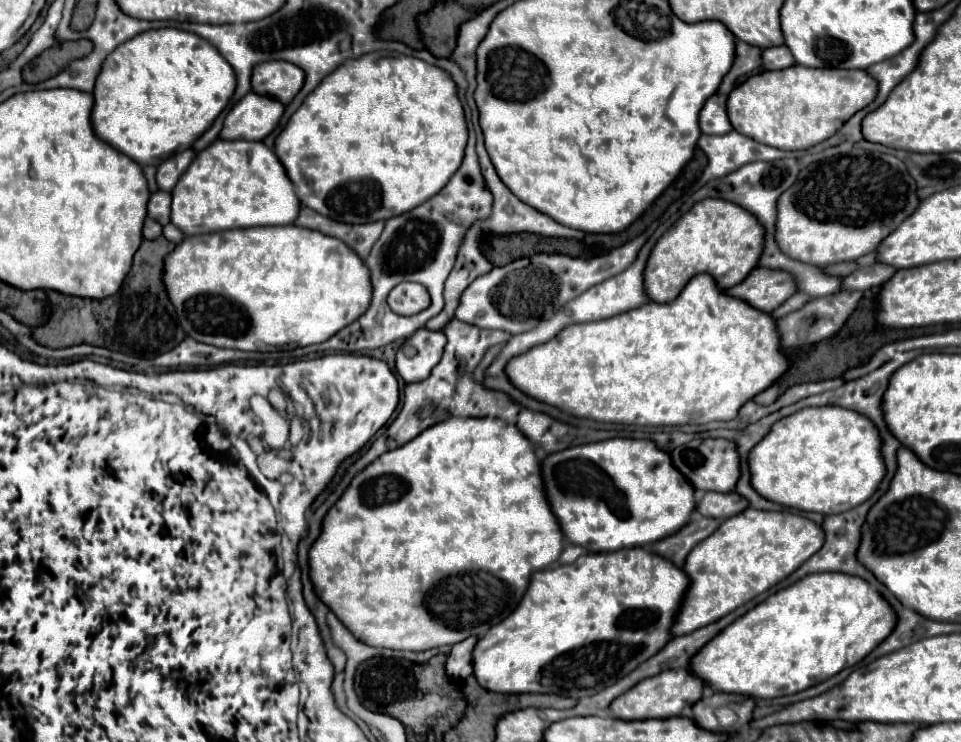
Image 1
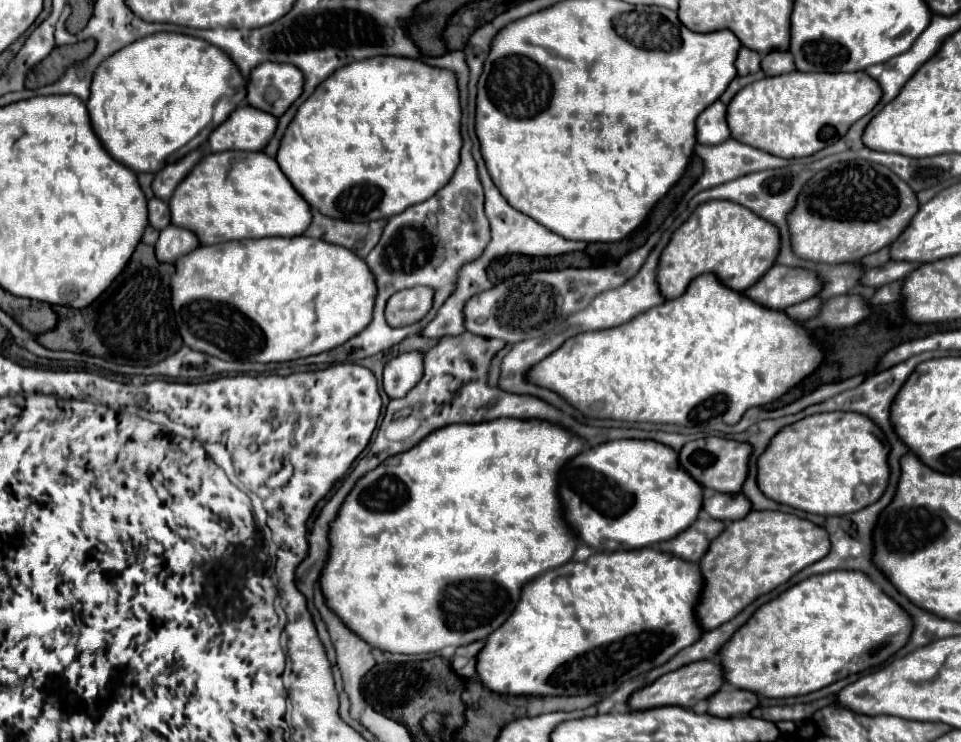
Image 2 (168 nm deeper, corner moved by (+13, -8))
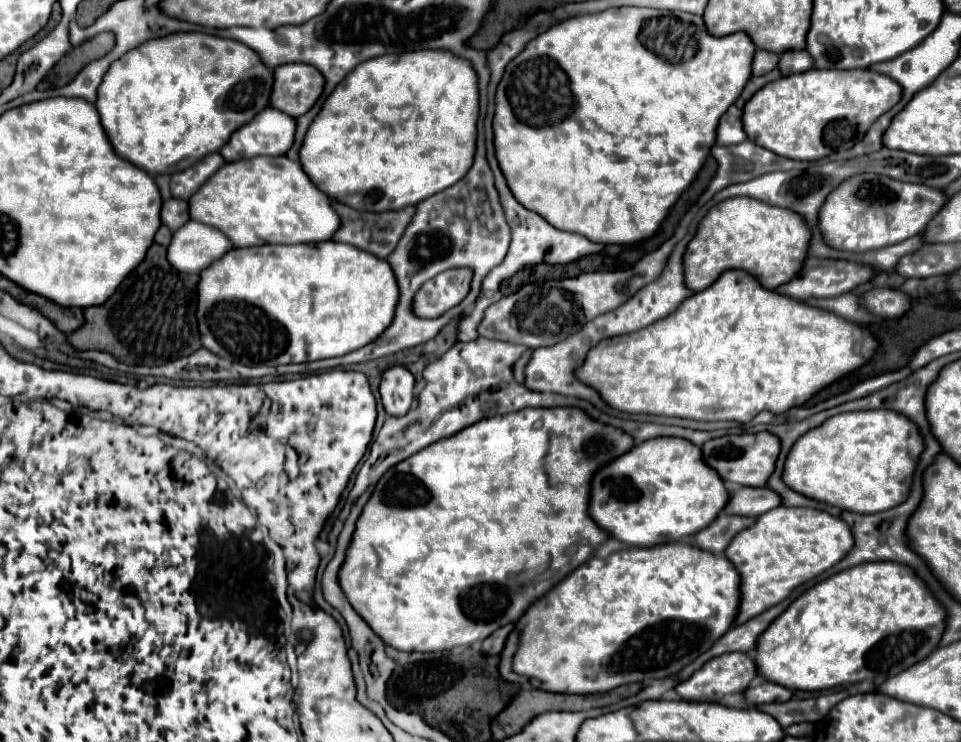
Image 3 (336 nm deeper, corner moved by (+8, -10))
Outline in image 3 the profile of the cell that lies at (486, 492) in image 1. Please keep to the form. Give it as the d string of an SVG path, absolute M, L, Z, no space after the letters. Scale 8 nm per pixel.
M526 408L524 412L480 420L478 424L456 432L456 436L438 440L436 444L420 450L408 460L402 460L400 464L392 466L378 480L370 500L366 502L358 518L356 530L346 550L346 560L338 572L338 582L344 596L348 598L352 608L360 612L360 616L376 632L376 636L382 638L384 644L402 652L442 652L452 650L456 646L470 646L478 640L488 638L498 628L514 624L532 602L544 596L568 572L584 564L592 556L594 548L598 548L608 538L608 534L604 534L602 528L598 528L598 524L588 516L590 478L598 468L628 452L632 446L632 436L602 422L594 422L578 408Z

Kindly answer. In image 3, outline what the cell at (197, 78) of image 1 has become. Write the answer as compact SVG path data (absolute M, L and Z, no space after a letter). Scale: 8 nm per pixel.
M174 32L152 38L112 62L98 88L96 110L108 140L120 158L152 176L174 174L190 168L206 154L218 152L234 130L268 106L270 90L272 70L268 70L248 46L204 32Z

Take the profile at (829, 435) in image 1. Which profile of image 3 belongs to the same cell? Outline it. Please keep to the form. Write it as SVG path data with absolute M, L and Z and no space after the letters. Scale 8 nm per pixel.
M892 410L844 412L844 414L836 414L828 418L818 428L808 430L794 442L784 462L782 482L806 498L836 506L840 510L858 512L858 514L884 512L906 500L908 488L912 482L912 472L922 448L924 444L922 444L922 436L918 428L912 422L908 422L906 416L898 412L892 412Z

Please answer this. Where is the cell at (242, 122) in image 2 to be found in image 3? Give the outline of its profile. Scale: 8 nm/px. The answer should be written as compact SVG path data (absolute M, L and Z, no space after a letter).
M264 108L230 136L228 144L220 148L220 154L226 162L252 156L280 156L292 146L294 130L294 118L284 116L280 110Z

